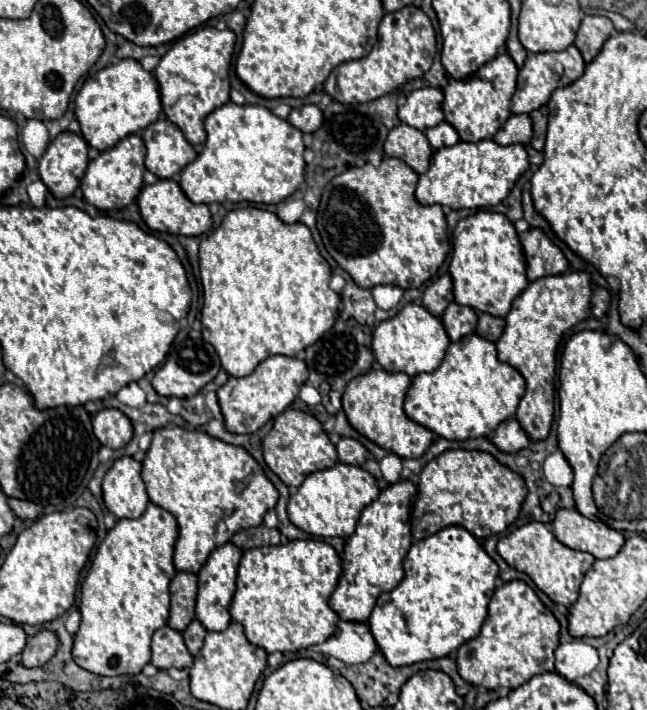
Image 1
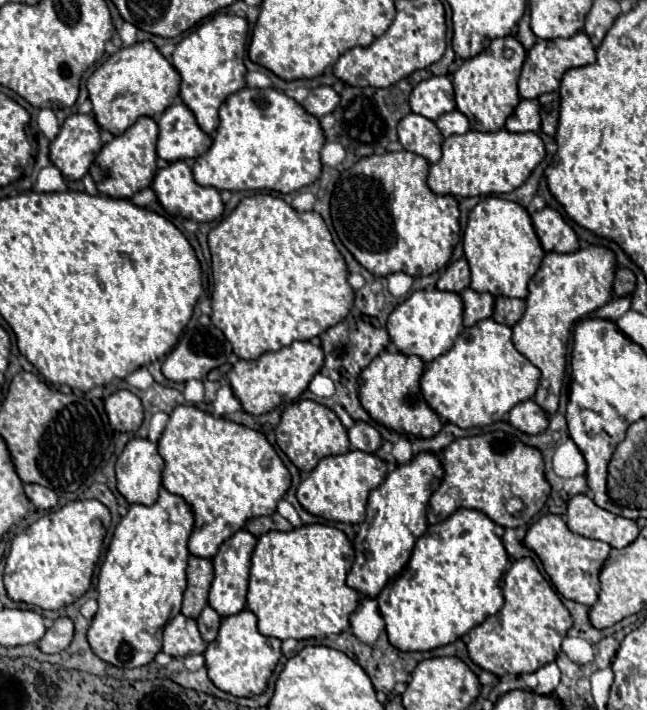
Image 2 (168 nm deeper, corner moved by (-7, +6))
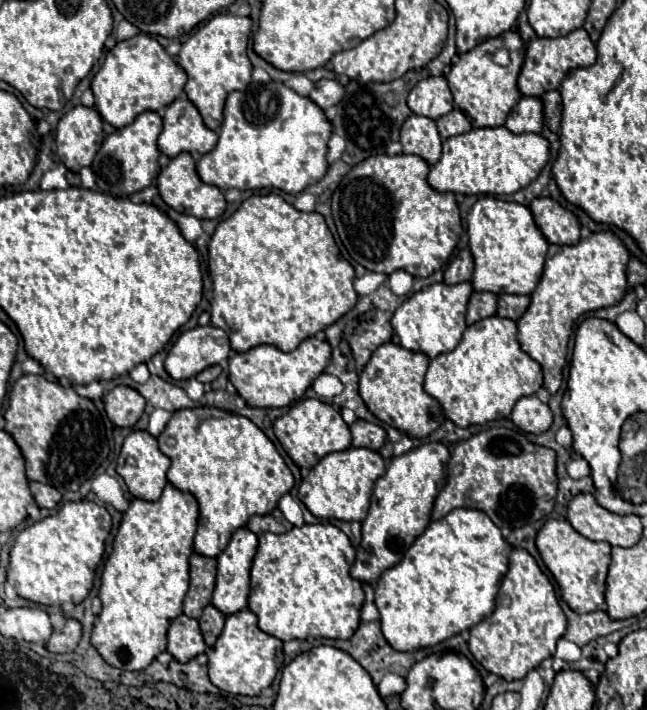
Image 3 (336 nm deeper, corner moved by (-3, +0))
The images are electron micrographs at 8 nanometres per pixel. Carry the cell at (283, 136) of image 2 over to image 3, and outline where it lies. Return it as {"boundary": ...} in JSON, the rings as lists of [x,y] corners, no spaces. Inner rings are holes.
{"boundary":[[[272,80],[270,84],[250,84],[242,92],[232,92],[226,98],[224,122],[218,134],[218,144],[212,152],[204,154],[198,164],[198,176],[220,190],[256,190],[256,188],[278,188],[288,194],[298,194],[306,186],[316,184],[328,170],[328,140],[332,136],[332,124],[326,118],[324,110],[316,106],[310,98],[300,96],[282,82]]]}

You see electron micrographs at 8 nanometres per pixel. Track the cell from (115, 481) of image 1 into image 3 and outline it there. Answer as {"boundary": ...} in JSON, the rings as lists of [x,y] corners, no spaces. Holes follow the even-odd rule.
{"boundary":[[[134,430],[122,444],[122,454],[136,460],[134,466],[118,466],[118,474],[124,478],[130,494],[140,500],[158,500],[166,486],[166,472],[170,458],[158,448],[156,438],[146,430]]]}

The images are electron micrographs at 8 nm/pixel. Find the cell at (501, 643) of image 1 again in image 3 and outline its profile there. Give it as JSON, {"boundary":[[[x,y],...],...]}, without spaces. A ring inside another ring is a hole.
{"boundary":[[[522,548],[510,554],[510,568],[496,596],[494,612],[470,628],[468,648],[472,656],[492,674],[504,680],[522,680],[556,650],[556,640],[566,632],[566,616],[556,592],[538,562]]]}

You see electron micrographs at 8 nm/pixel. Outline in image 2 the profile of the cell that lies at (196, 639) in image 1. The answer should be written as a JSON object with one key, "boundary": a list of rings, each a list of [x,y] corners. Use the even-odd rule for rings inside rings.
{"boundary":[[[206,606],[202,610],[202,614],[196,618],[196,622],[198,622],[198,630],[200,630],[202,640],[212,642],[218,634],[218,628],[220,628],[220,616],[210,606]]]}

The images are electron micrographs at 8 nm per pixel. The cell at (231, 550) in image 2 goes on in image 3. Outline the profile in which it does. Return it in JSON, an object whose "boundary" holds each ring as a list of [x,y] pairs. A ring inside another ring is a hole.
{"boundary":[[[248,528],[234,532],[226,550],[218,556],[218,576],[212,604],[226,616],[248,606],[250,566],[256,554],[258,538]]]}

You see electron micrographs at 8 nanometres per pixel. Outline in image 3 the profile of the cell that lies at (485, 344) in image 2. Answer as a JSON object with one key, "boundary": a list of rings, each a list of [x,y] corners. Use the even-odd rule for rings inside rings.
{"boundary":[[[488,316],[464,330],[462,342],[446,354],[430,360],[424,390],[444,408],[446,418],[456,426],[486,424],[490,420],[508,418],[514,404],[542,386],[542,368],[518,344],[518,328],[510,318]]]}

